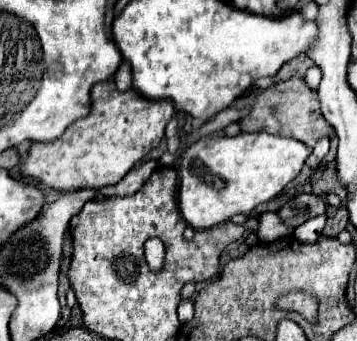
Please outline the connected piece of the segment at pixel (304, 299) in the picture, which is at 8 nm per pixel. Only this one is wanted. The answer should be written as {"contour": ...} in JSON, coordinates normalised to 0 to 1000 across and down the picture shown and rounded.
{"contour":[[[821,853],[821,859],[787,865],[776,877],[776,900],[793,912],[826,912],[826,918],[849,924],[866,947],[888,941],[888,877],[871,859]]]}

